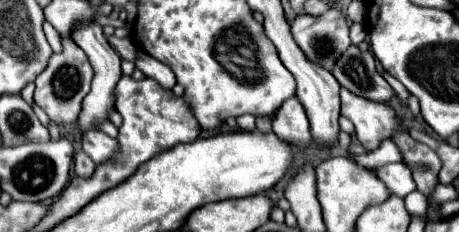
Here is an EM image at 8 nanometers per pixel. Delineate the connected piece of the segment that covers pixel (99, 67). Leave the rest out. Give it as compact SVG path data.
M82 20L72 28L72 40L86 52L92 68L94 68L94 80L92 80L92 90L90 94L84 98L82 104L82 112L78 118L78 128L80 132L86 130L96 130L96 124L108 118L108 112L114 110L114 86L118 84L122 70L120 70L120 58L116 56L116 52L112 50L112 46L108 44L106 36L102 34L102 26L92 22L92 20Z

